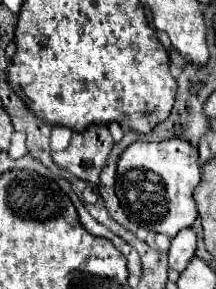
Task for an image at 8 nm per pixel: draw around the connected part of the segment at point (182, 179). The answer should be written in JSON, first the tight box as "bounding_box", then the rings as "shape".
{"bounding_box":[116,137,198,237],"shape":[[[174,137],[160,143],[136,141],[118,159],[116,195],[120,199],[120,205],[136,227],[144,227],[154,233],[176,237],[180,229],[192,227],[198,217],[192,191],[198,183],[198,149],[192,147],[186,139]]]}

